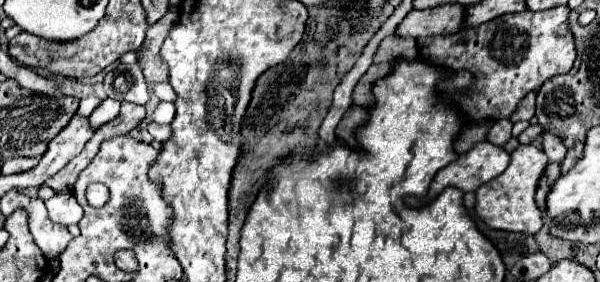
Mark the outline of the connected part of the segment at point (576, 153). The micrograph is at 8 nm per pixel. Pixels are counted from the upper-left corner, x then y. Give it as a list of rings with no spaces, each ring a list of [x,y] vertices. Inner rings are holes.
[[[576,143],[570,151],[568,151],[568,155],[566,155],[566,159],[564,159],[564,163],[562,163],[562,171],[564,173],[568,173],[578,161],[580,161],[580,155],[584,153],[584,143]]]

